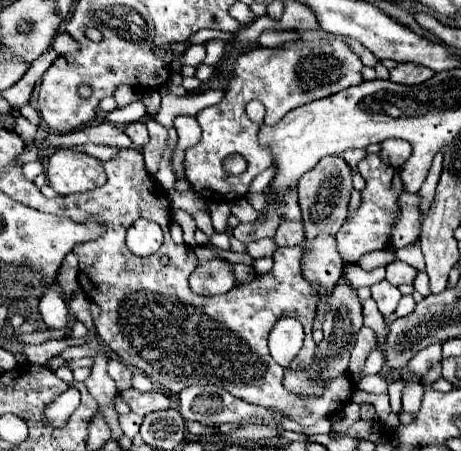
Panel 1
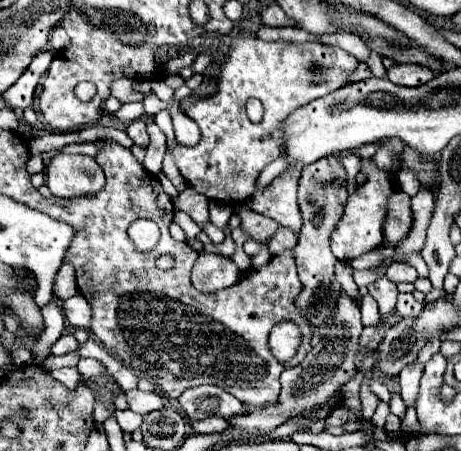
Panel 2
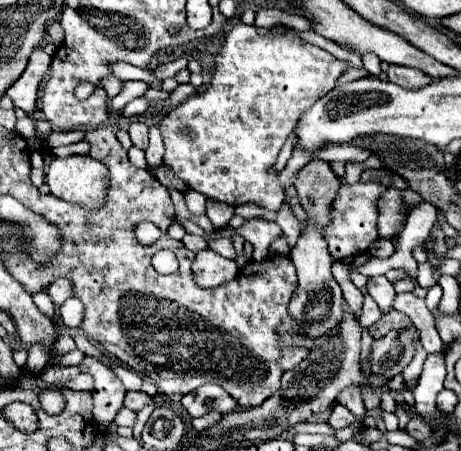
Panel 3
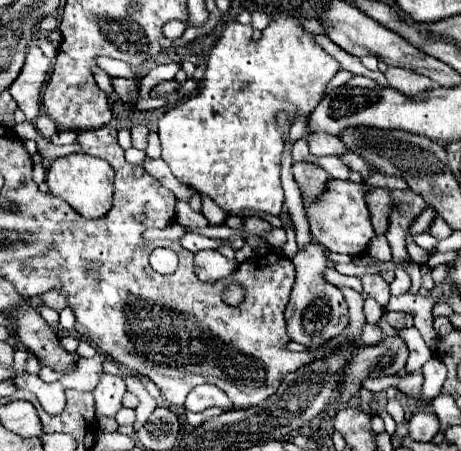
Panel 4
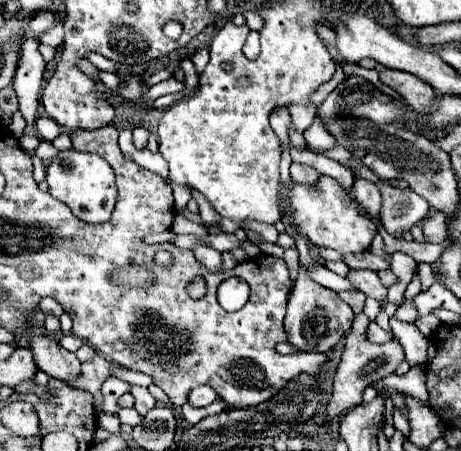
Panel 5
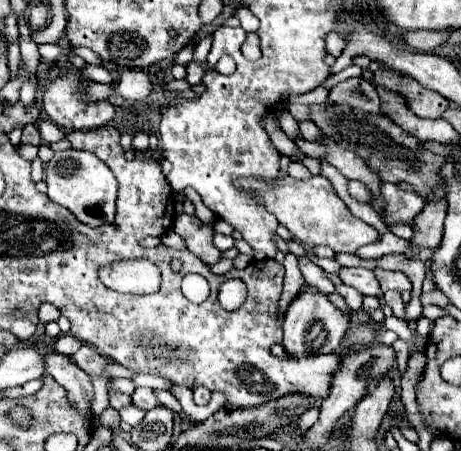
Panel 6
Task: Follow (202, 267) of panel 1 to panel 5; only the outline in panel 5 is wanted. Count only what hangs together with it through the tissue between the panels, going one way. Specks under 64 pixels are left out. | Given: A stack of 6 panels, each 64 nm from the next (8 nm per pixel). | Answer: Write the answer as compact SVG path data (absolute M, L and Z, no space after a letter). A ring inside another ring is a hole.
M200 242L200 244L196 244L196 246L192 248L192 252L194 252L194 256L198 258L198 262L200 262L202 266L206 266L208 270L220 272L220 264L222 264L222 254L220 254L218 250L214 250L214 248L206 246L204 242Z

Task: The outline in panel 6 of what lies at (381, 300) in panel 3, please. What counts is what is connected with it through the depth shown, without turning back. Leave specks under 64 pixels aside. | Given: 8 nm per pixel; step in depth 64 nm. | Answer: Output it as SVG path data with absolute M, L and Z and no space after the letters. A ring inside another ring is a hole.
M340 268L338 276L344 284L356 288L360 294L366 294L366 296L380 296L382 294L382 290L378 286L378 280L374 278L372 270L366 270L366 268Z

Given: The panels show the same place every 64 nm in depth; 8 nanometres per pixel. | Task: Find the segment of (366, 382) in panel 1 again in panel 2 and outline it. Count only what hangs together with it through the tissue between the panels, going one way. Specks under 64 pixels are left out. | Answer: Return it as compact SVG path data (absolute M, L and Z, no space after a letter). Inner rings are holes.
M370 378L370 388L372 388L372 392L382 400L382 402L386 402L386 404L390 404L390 392L388 392L388 388L386 388L386 384L382 382L382 380L378 380L378 378Z

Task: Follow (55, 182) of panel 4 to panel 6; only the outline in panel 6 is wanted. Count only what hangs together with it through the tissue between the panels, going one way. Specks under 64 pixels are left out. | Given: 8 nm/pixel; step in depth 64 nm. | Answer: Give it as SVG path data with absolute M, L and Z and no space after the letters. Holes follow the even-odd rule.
M80 150L56 152L54 158L46 164L44 182L48 184L48 196L68 208L82 224L104 226L116 216L116 178L112 170L94 154Z

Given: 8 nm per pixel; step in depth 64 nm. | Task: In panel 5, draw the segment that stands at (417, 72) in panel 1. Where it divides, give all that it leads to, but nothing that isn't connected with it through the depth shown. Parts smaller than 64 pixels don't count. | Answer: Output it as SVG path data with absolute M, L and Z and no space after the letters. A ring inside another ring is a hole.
M384 70L380 72L380 82L394 88L410 108L416 108L416 112L428 112L428 108L432 108L432 100L436 100L434 88L408 72Z

